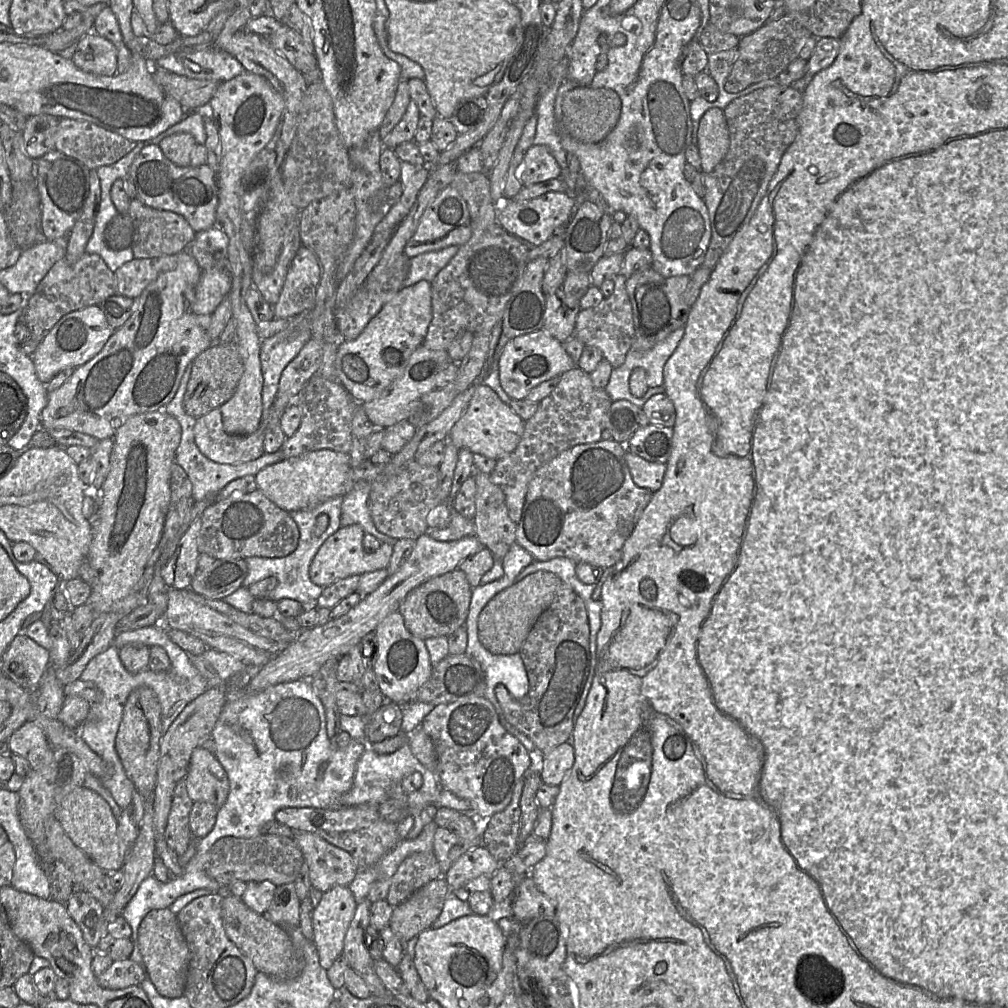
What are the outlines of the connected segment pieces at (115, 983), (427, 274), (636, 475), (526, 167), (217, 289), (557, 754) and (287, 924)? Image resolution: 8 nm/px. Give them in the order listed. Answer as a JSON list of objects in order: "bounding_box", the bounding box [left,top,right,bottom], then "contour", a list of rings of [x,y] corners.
[{"bounding_box":[97,958,146,990],"contour":[[[129,958],[114,961],[97,980],[104,989],[120,990],[130,986],[138,986],[146,977],[144,967]]]},{"bounding_box":[404,246,458,286],"contour":[[[449,246],[442,250],[426,252],[411,258],[404,286],[413,285],[421,280],[432,282],[457,253],[458,248],[457,246]]]},{"bounding_box":[625,450,666,493],"contour":[[[627,450],[625,461],[637,486],[646,488],[652,493],[661,487],[666,472],[665,463],[647,461]]]},{"bounding_box":[519,145,561,186],"contour":[[[533,145],[524,152],[519,173],[523,186],[560,178],[561,168],[550,150],[545,146]]]},{"bounding_box":[193,269,232,315],"contour":[[[210,269],[202,271],[195,289],[193,313],[211,315],[232,288],[232,277],[227,270]]]},{"bounding_box":[537,742,575,786],"contour":[[[570,742],[563,743],[537,757],[537,770],[546,785],[560,786],[575,760],[574,749]]]},{"bounding_box":[263,883,300,928],"contour":[[[294,883],[279,885],[276,886],[270,907],[263,916],[284,928],[295,928],[300,924],[299,904]]]}]

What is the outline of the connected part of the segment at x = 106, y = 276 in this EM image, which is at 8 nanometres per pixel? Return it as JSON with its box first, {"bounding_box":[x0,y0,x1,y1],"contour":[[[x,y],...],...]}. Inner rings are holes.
{"bounding_box":[20,252,117,332],"contour":[[[85,252],[74,264],[69,264],[65,258],[57,261],[36,287],[34,293],[27,297],[27,303],[21,314],[20,321],[25,325],[37,325],[48,332],[66,314],[92,305],[99,305],[107,297],[117,293],[115,273],[97,254]]]}

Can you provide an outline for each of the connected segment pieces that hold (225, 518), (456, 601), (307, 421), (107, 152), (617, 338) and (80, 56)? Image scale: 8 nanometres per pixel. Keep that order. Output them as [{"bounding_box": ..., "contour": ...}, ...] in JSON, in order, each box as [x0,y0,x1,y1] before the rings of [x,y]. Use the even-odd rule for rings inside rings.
[{"bounding_box":[198,489,299,560],"contour":[[[258,489],[250,493],[236,491],[226,499],[214,501],[199,518],[198,551],[216,560],[252,556],[282,558],[291,554],[298,544],[299,529],[290,514],[276,506]]]},{"bounding_box":[398,569,472,640],"contour":[[[459,569],[434,577],[411,590],[399,605],[398,611],[404,619],[406,629],[415,637],[426,640],[428,638],[448,637],[466,623],[472,597],[470,586],[465,573]]]},{"bounding_box":[280,374,352,459],"contour":[[[319,374],[313,375],[301,389],[294,402],[301,411],[301,421],[296,432],[291,437],[286,437],[280,448],[283,459],[323,449],[349,454],[352,431],[352,400],[339,382],[330,381]]]},{"bounding_box":[54,117,136,170],"contour":[[[65,117],[59,119],[54,139],[56,150],[79,160],[91,170],[116,163],[136,145],[136,142],[106,130],[94,123]]]},{"bounding_box":[573,273,634,368],"contour":[[[620,273],[612,278],[614,290],[611,296],[604,298],[602,302],[589,309],[581,309],[577,315],[573,336],[580,340],[585,346],[598,348],[613,368],[621,366],[628,350],[631,348],[634,336],[632,318],[632,306],[626,292],[626,277]]]},{"bounding_box":[71,31,117,76],"contour":[[[94,31],[85,34],[76,44],[71,57],[82,71],[99,76],[117,74],[117,50],[106,38]]]}]

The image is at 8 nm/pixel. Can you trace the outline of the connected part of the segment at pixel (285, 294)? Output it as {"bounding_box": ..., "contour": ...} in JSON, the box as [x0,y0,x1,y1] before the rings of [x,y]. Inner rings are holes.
{"bounding_box":[272,245,320,319],"contour":[[[301,245],[288,268],[278,301],[272,306],[274,318],[292,319],[312,310],[320,277],[316,255]]]}

